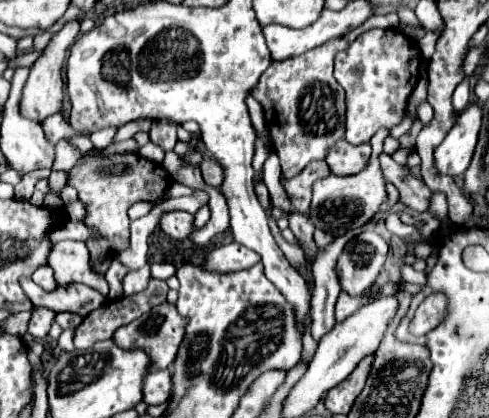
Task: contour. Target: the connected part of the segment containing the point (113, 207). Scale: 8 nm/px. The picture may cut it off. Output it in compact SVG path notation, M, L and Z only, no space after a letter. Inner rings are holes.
M114 153L108 157L90 157L80 161L68 171L68 183L78 191L78 199L84 203L88 215L84 219L86 225L94 227L100 233L100 239L90 239L86 245L90 249L92 257L106 255L114 257L118 251L128 247L128 237L130 237L130 221L128 221L128 209L138 203L146 201L150 205L158 205L168 199L168 187L170 187L170 177L164 171L160 163L154 163L150 159L140 157L138 153ZM114 163L124 163L130 165L130 175L126 177L102 177L98 169Z

